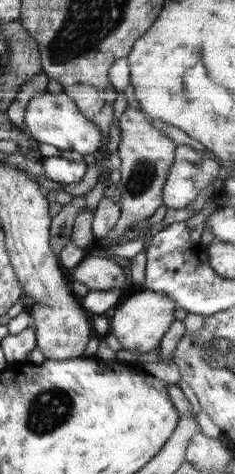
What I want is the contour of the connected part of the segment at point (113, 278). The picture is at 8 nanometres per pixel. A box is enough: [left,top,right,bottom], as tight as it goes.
[72,255,130,291]

